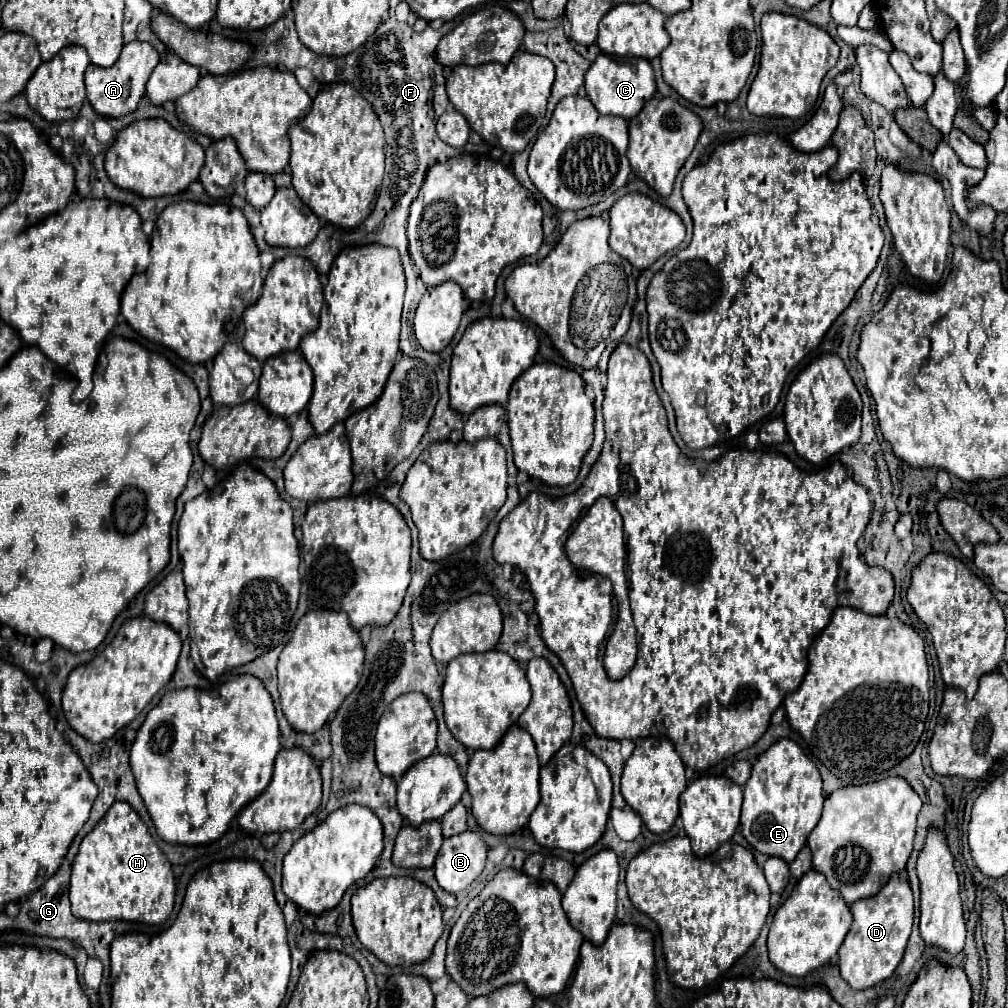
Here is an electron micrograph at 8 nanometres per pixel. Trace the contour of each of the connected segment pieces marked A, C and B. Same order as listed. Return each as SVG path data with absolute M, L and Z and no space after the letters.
M132 41L132 43L126 43L122 47L118 61L110 69L90 65L86 69L86 91L88 91L90 105L102 117L122 117L122 115L132 113L138 107L138 103L144 95L146 81L148 81L148 77L150 77L150 73L158 61L160 61L158 51L150 43Z
M600 53L596 61L590 65L586 73L586 95L594 101L594 107L602 115L620 115L624 119L636 117L640 109L650 101L656 93L654 71L648 59L644 57L616 57L608 53Z
M464 831L444 839L434 863L440 887L448 893L460 893L470 887L484 869L486 851L488 847L476 831Z

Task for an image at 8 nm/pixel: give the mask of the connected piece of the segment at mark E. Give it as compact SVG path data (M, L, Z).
M792 739L772 743L754 763L752 777L744 785L744 805L740 829L746 841L760 853L782 857L792 863L796 853L822 815L824 791L818 767L804 755L802 747Z

